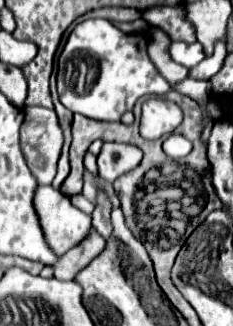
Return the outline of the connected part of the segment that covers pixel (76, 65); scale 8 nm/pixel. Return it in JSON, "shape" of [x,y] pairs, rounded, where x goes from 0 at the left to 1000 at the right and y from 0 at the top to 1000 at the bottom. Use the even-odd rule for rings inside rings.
{"shape":[[[369,58],[318,83],[249,175],[249,291],[309,347],[412,371],[515,371],[618,291],[712,291],[730,255],[635,169],[635,101],[549,107],[455,58]]]}

